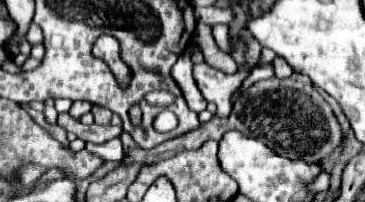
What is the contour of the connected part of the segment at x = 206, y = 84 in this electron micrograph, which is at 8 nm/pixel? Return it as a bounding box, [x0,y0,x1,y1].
[194,62,250,116]

